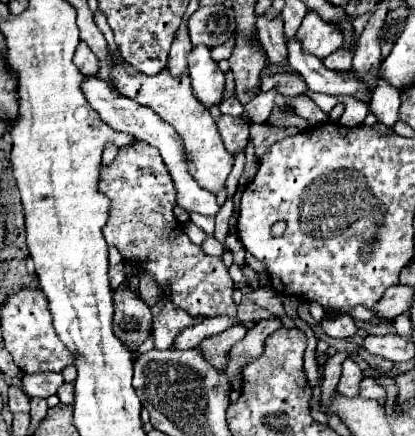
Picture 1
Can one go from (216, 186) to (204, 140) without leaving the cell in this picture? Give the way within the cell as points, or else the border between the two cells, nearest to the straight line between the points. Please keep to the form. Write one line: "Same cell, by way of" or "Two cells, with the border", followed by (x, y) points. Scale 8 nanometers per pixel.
Same cell, by way of (207, 163)

